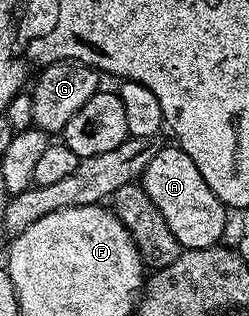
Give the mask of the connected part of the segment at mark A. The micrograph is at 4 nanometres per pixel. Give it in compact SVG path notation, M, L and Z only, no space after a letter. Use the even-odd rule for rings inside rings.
M179 146L164 148L153 155L150 166L146 166L142 177L144 192L158 206L162 218L166 218L166 226L170 226L170 234L178 238L181 249L215 248L224 236L224 227L228 224L229 213L222 203L206 186L206 178L198 174L198 166L190 162L190 154L186 154Z

